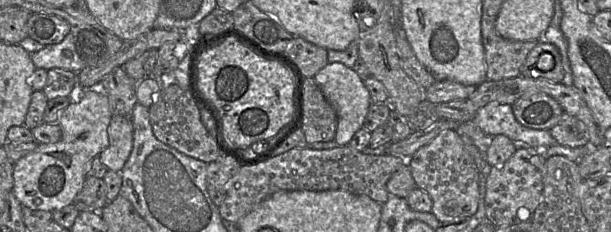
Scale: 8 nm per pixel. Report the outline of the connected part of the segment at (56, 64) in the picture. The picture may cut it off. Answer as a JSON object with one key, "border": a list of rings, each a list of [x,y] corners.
{"border":[[[71,32],[60,43],[45,45],[43,49],[29,54],[36,68],[45,70],[62,68],[78,74],[87,67],[76,52],[75,40]]]}

